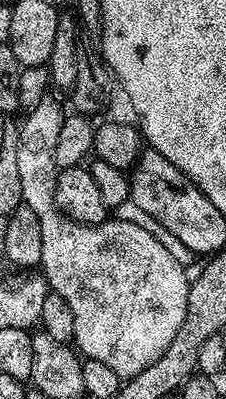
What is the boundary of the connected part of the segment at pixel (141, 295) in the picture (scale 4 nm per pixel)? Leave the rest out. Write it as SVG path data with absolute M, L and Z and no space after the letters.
M48 97L40 101L40 105L29 108L25 115L26 120L21 120L18 129L16 165L20 172L22 202L40 220L40 242L43 243L40 271L44 273L49 290L64 297L68 309L72 309L72 321L76 325L73 346L85 358L109 365L123 381L136 377L136 373L144 373L148 365L164 357L164 349L172 345L172 337L176 337L180 324L184 322L190 288L186 267L177 263L172 253L168 253L152 233L140 229L140 225L110 217L104 223L85 227L60 213L56 205L56 181L60 170L56 161L56 141L60 141L60 125L64 125L67 112L62 111L54 97Z

